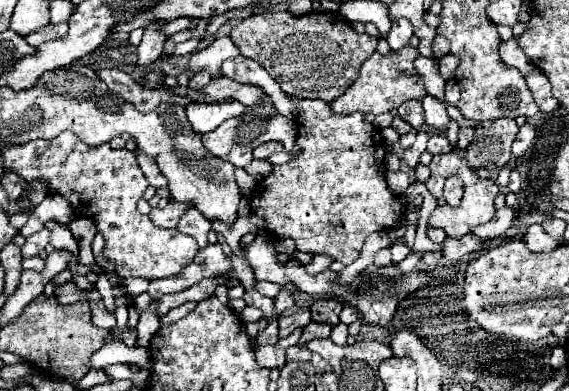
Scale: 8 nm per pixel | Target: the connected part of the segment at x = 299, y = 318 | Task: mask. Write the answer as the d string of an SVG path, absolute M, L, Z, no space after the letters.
M299 307L299 309L281 313L279 315L279 339L293 333L297 327L305 327L309 321L311 321L311 315L309 315L307 307Z

